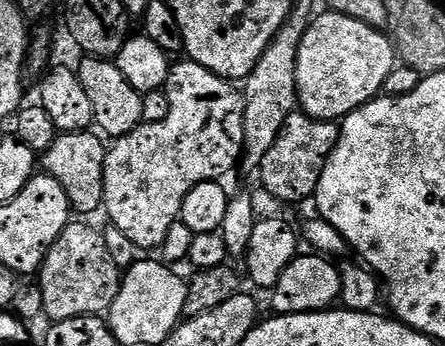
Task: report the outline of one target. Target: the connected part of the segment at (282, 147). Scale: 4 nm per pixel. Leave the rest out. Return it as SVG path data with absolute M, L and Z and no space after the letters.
M300 110L292 112L287 122L283 122L283 130L279 130L275 146L271 146L271 150L267 150L267 158L263 158L259 169L262 186L285 204L297 204L308 196L309 199L316 197L319 178L340 137L341 129L336 123L316 120Z

